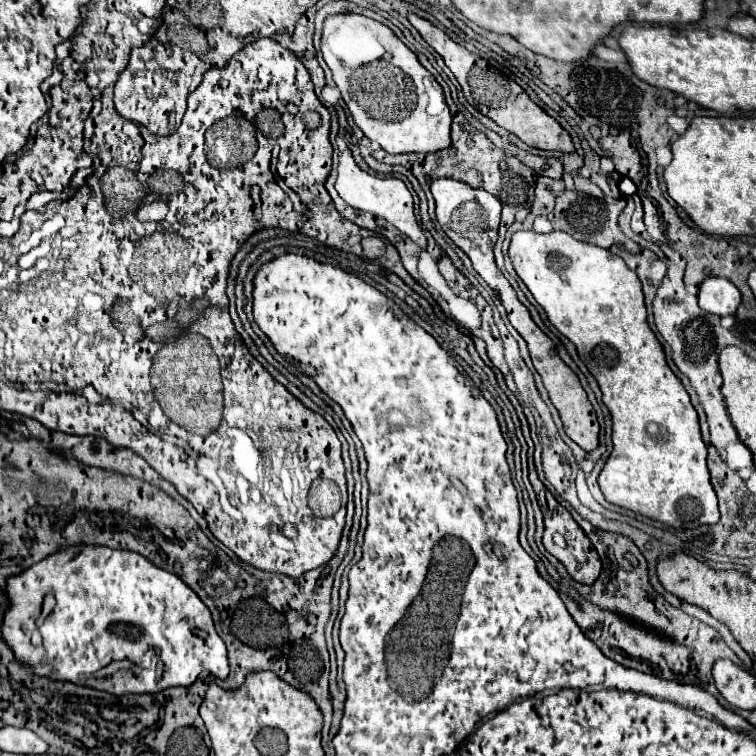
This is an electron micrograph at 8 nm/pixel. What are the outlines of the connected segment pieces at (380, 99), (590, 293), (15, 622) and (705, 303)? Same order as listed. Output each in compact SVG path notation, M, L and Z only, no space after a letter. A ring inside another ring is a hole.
M337 14L323 22L321 36L323 58L333 72L333 80L361 132L377 142L389 154L401 152L437 152L449 148L451 114L439 82L421 66L417 56L381 22L359 14Z
M515 232L509 246L509 258L517 276L545 310L549 322L577 346L579 358L595 376L603 392L603 404L611 412L613 452L599 474L599 488L605 500L671 528L715 524L719 520L719 508L715 490L709 482L707 446L701 440L697 412L691 406L687 390L667 366L665 352L647 324L643 290L637 274L627 268L623 258L605 248L579 242L567 232Z
M69 548L67 552L57 552L55 556L49 556L47 560L39 562L39 564L33 564L31 568L27 568L27 572L21 572L19 576L13 576L9 582L7 582L7 594L11 596L11 608L9 612L5 614L5 622L3 622L3 638L7 640L7 644L13 648L15 652L15 658L29 666L37 676L47 676L47 678L53 678L53 680L69 680L69 682L75 682L75 684L85 684L85 686L91 686L91 688L97 688L97 690L105 690L105 692L111 692L115 696L121 696L121 694L155 694L155 692L161 692L165 688L171 688L171 686L191 686L197 676L201 672L209 672L213 674L215 678L221 678L225 680L229 676L229 656L227 656L227 648L225 648L225 642L221 640L221 636L217 634L215 630L215 624L211 620L211 612L209 608L199 600L199 596L187 588L187 584L183 584L183 580L179 580L175 574L163 570L163 568L157 568L155 564L151 564L145 556L137 554L137 552L123 552L123 550L115 550L115 548ZM47 594L53 594L57 604L53 608L53 612L41 620L41 606L43 606L43 600ZM119 626L129 626L137 632L137 636L133 636L129 642L127 642L127 636L125 634L119 634ZM123 658L129 658L131 662L139 664L143 670L139 676L133 676L129 670L121 670L117 672L115 676L109 676L109 678L97 678L93 676L99 668L103 668L105 664L109 664L111 660L123 660Z
M707 278L699 284L699 308L715 316L733 316L741 304L741 292L725 278Z

